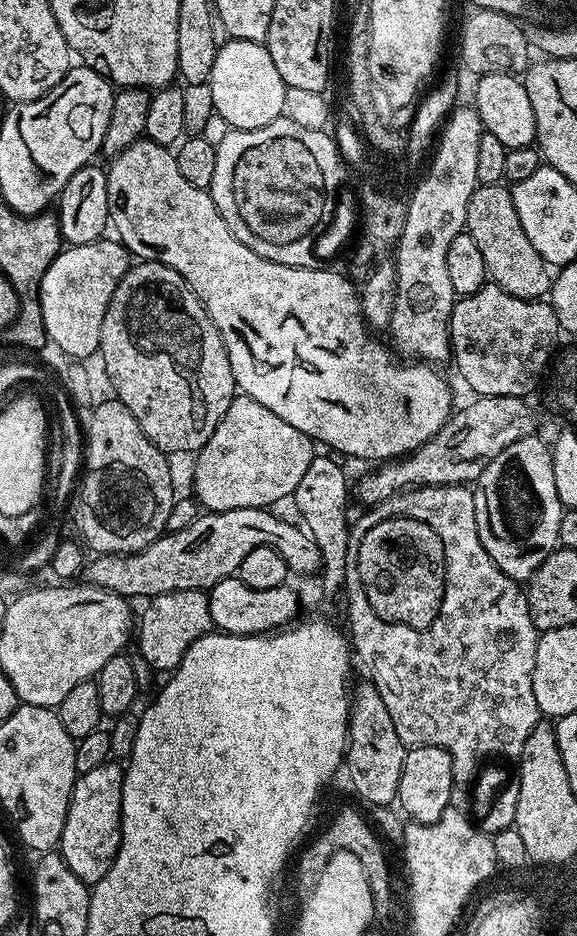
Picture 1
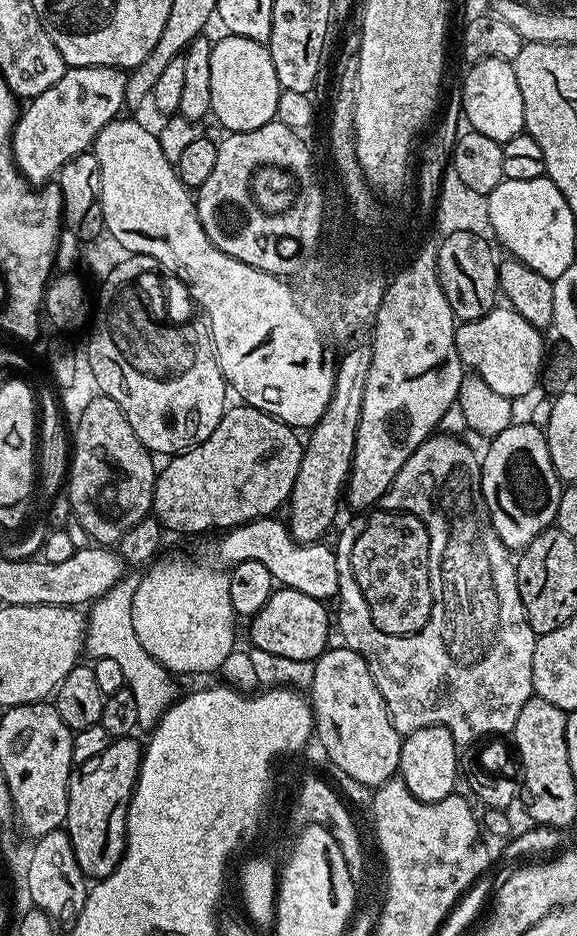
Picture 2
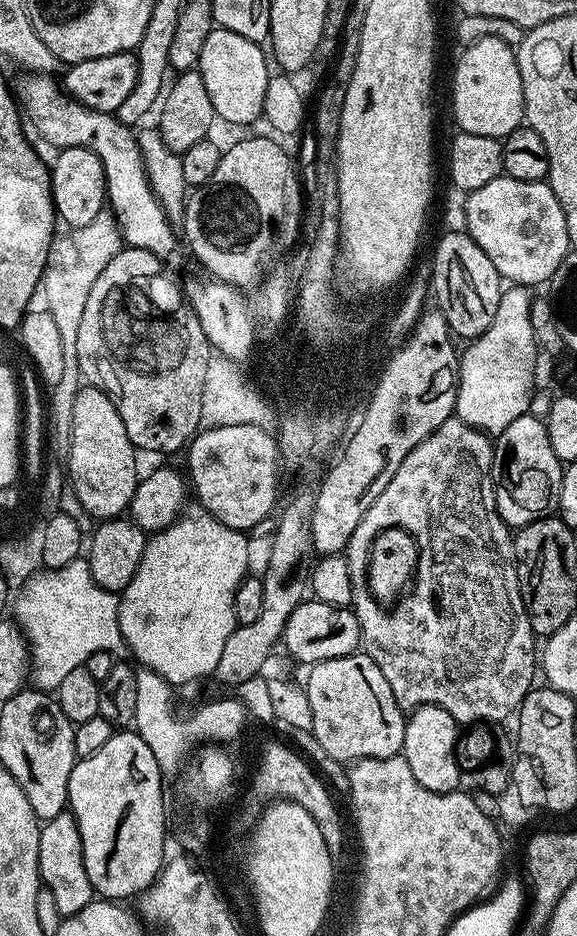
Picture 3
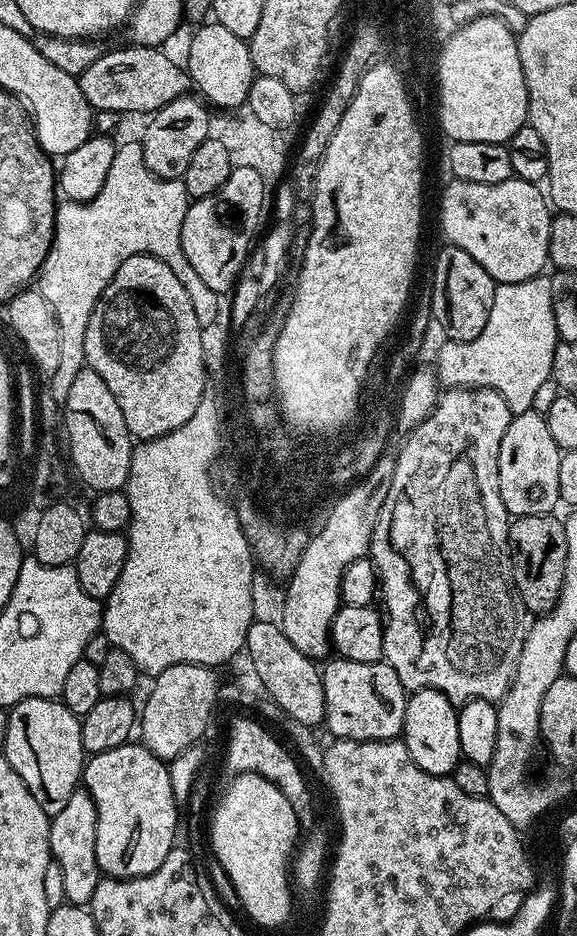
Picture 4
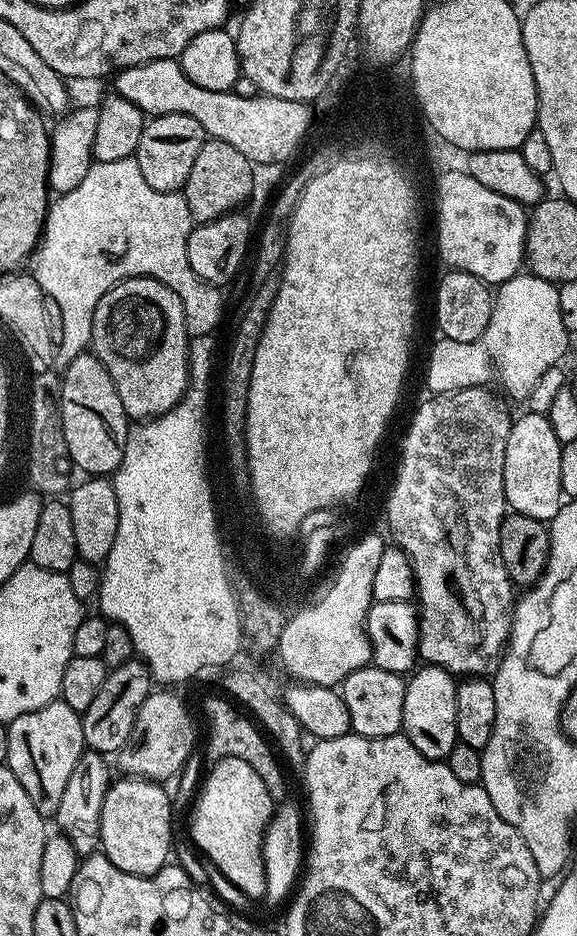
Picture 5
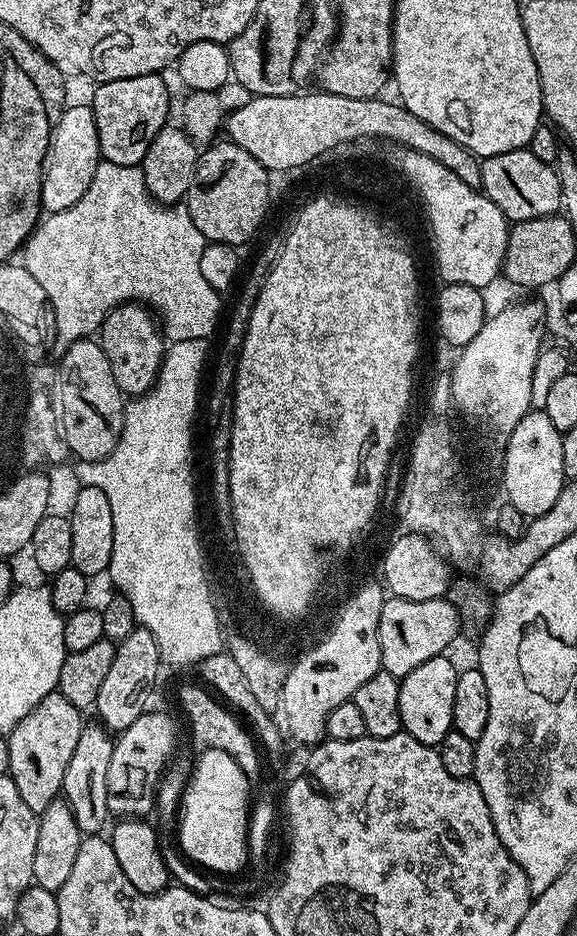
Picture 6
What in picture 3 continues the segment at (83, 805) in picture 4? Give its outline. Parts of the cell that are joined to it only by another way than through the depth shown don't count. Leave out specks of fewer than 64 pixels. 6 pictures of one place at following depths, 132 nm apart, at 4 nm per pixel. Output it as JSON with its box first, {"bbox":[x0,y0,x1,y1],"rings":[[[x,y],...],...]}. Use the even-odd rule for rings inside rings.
{"bbox":[38,811,94,917],"rings":[[[62,811],[52,820],[43,821],[38,838],[38,870],[40,871],[41,885],[49,888],[54,894],[60,917],[78,914],[78,910],[82,910],[82,906],[86,906],[94,898],[90,886],[90,877],[86,874],[86,862],[82,856],[82,834],[78,828],[78,822],[72,817],[71,811]]]}

